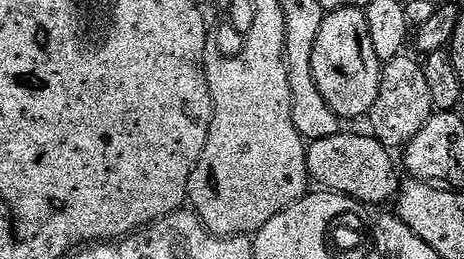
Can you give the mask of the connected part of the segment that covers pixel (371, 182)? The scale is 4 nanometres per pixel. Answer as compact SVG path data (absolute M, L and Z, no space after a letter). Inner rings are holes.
M342 131L331 135L327 139L308 142L305 150L309 175L314 186L330 193L342 193L345 197L354 197L358 203L364 205L381 205L384 201L392 202L399 192L397 169L393 166L394 154L380 145L372 135L364 137L361 133Z

